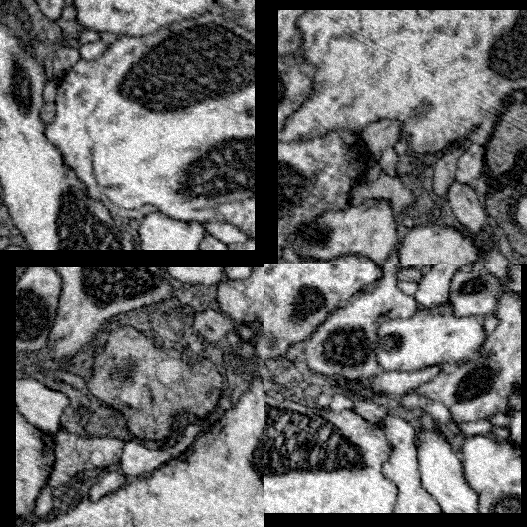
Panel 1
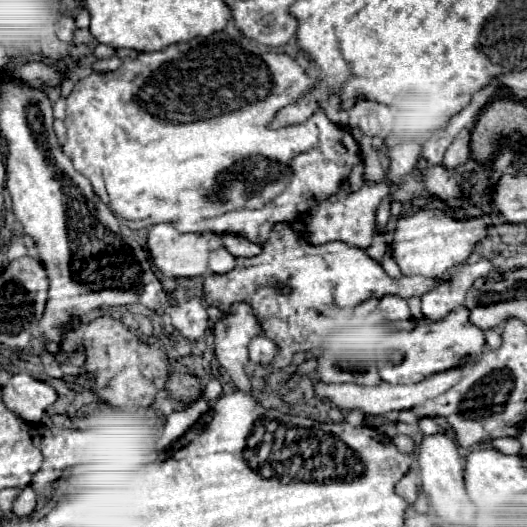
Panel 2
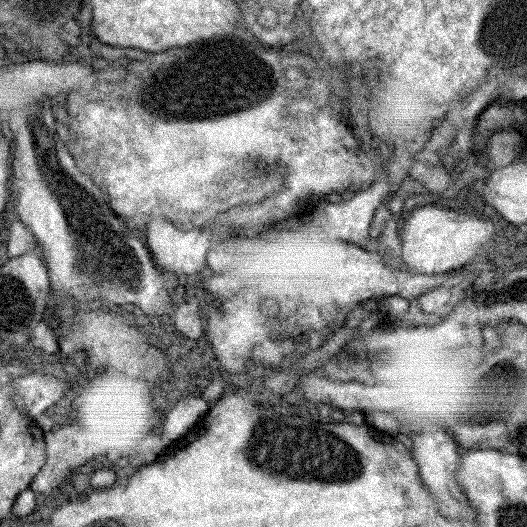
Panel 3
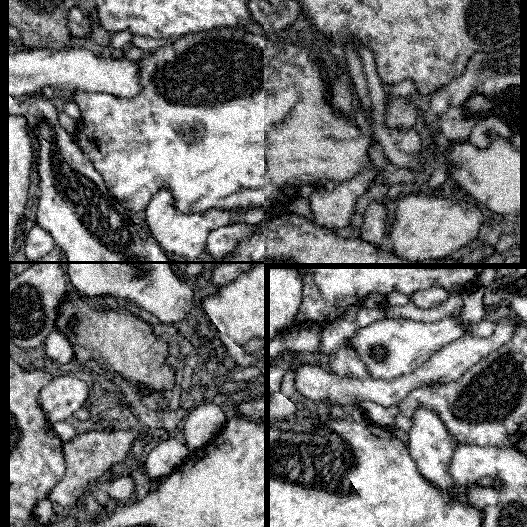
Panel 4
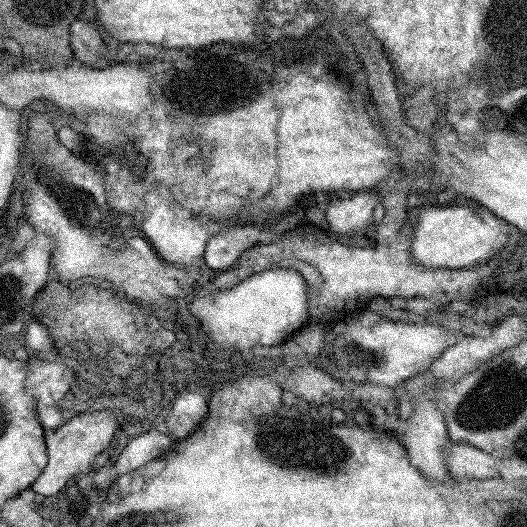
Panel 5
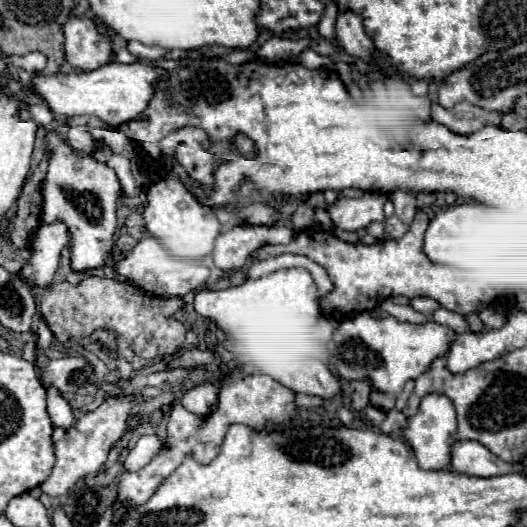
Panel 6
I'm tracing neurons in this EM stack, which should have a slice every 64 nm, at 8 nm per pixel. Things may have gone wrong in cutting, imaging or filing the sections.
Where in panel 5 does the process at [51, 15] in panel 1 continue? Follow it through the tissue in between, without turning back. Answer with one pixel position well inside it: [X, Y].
[88, 44]

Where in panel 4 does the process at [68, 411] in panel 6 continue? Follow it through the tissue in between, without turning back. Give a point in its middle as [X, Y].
[68, 432]

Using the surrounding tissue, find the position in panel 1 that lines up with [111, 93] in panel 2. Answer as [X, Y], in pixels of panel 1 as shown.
[102, 79]

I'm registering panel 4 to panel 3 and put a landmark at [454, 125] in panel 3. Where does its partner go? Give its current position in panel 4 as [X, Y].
[438, 114]

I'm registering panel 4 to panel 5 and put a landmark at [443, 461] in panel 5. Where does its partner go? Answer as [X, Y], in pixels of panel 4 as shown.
[441, 457]

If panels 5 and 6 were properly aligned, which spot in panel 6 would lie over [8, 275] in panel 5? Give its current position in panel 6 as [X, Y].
[17, 275]

